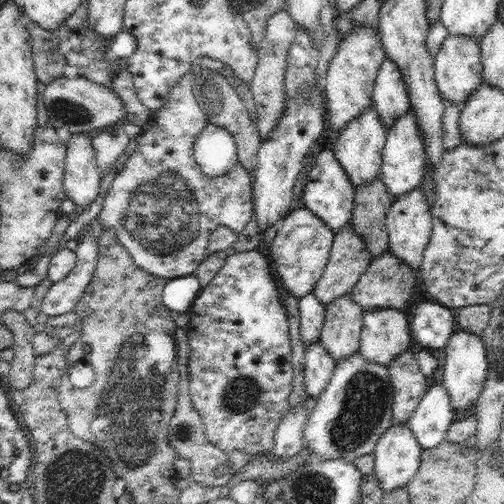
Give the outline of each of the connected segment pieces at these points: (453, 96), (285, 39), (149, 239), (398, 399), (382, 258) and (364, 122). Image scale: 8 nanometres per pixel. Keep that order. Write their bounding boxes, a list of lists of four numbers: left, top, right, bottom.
[[434,35,483,109],[251,8,298,140],[96,72,254,279],[387,349,428,423],[350,249,419,311],[328,105,386,188]]

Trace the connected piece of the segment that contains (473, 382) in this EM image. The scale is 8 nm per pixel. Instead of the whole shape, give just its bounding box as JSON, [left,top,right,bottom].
[443,329,488,415]

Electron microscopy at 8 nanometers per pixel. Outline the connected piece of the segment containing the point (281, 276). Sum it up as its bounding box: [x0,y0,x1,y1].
[266,206,335,300]

